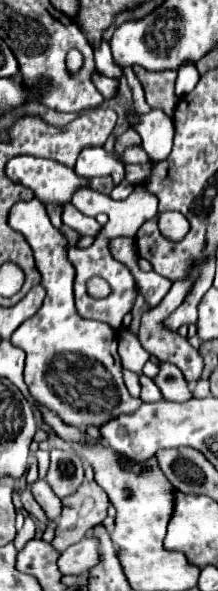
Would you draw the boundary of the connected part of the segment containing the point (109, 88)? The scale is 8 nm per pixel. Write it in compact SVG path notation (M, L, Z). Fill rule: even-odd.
M92 76L92 82L102 92L104 98L112 98L118 92L118 80L112 80L106 76Z

